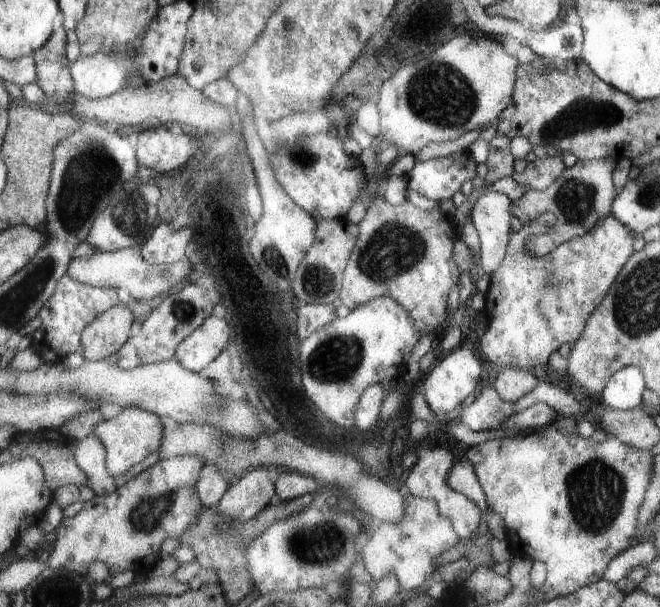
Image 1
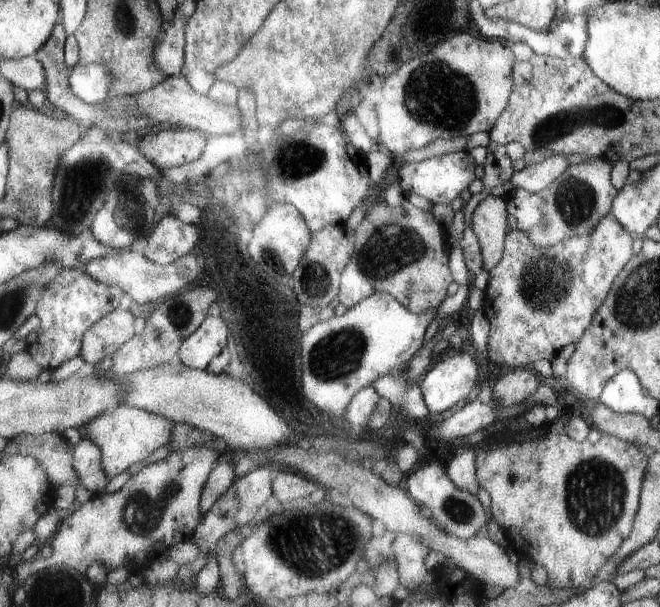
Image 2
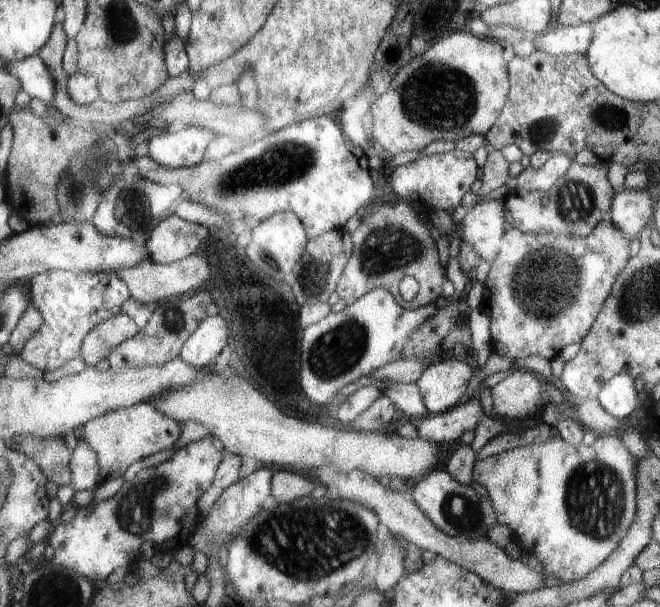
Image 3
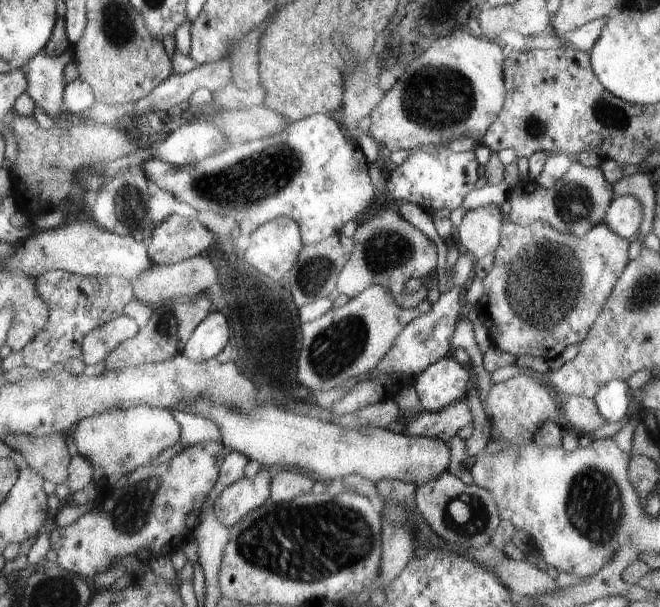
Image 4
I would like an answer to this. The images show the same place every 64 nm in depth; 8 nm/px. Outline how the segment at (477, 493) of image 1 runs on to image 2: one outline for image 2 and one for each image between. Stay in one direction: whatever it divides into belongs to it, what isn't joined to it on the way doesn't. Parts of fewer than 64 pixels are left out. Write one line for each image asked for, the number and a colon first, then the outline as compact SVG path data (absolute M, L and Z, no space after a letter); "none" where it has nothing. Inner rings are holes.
2: M471 446L469 450L457 454L449 466L447 466L447 472L451 476L451 480L463 488L463 490L471 490L471 492L479 492L481 488L481 482L477 478L477 446Z

